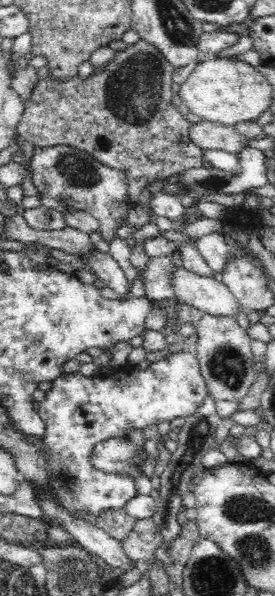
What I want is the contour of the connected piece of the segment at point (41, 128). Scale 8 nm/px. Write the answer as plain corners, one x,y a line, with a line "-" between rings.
141,38
133,45
126,45
126,48
121,52
116,52
114,56
114,62
108,64
108,68
104,68
102,72
98,74
92,73
88,78
80,78
78,74
74,78
70,78
68,81
58,81
54,80
50,75
48,78
38,79
34,88
32,89
31,95
28,100
25,101
22,118
17,126
17,140
26,140
26,142
32,142
36,147
49,147
54,145
70,145
75,149
80,149
86,151
88,154
94,156
100,162
104,163
110,168
117,168
122,170
126,174
128,180
128,197
130,201
138,205
140,202
140,192
142,188
146,188
148,182
153,183
154,180
164,179
164,176
172,176
173,174
179,174
184,172
186,168
198,168
200,166
205,166
207,160
204,159
204,151
190,139
190,126
192,122
184,118
178,108
172,103
172,77
175,71
175,67
170,65
170,62
166,61
159,51
154,48
154,45
143,41

